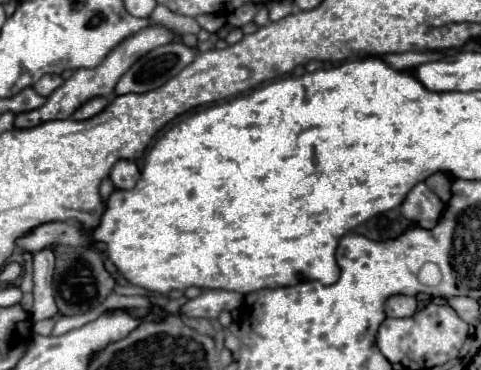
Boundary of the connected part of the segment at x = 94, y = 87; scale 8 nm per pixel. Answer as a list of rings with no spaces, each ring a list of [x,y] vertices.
[[[150,25],[142,31],[138,31],[136,35],[124,39],[106,59],[102,65],[94,67],[94,69],[78,69],[68,81],[64,81],[64,85],[60,89],[56,89],[48,99],[46,103],[40,107],[40,109],[34,109],[34,111],[28,111],[28,113],[20,113],[16,115],[16,129],[30,129],[30,127],[36,127],[40,123],[46,123],[46,121],[56,121],[56,119],[68,119],[78,107],[82,107],[86,101],[94,99],[94,97],[110,97],[118,79],[134,65],[134,61],[138,61],[144,53],[160,47],[160,45],[166,45],[172,41],[172,33],[164,27],[158,27],[158,25]]]

